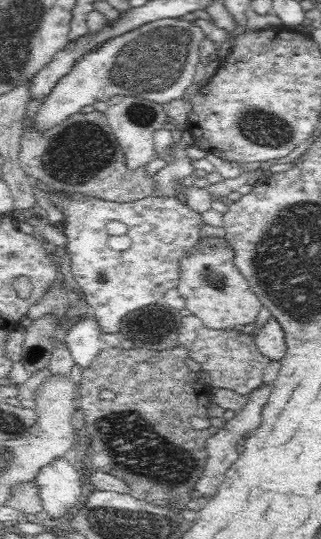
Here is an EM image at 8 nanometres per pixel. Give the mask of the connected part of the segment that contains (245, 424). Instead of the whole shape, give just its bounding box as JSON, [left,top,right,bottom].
[192,385,270,499]

